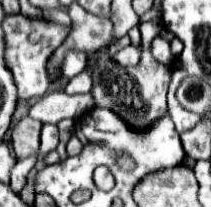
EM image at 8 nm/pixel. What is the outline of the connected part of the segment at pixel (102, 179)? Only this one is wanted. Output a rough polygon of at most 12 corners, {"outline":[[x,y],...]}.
{"outline":[[106,166],[94,171],[96,186],[109,191],[115,184],[114,177]]}

